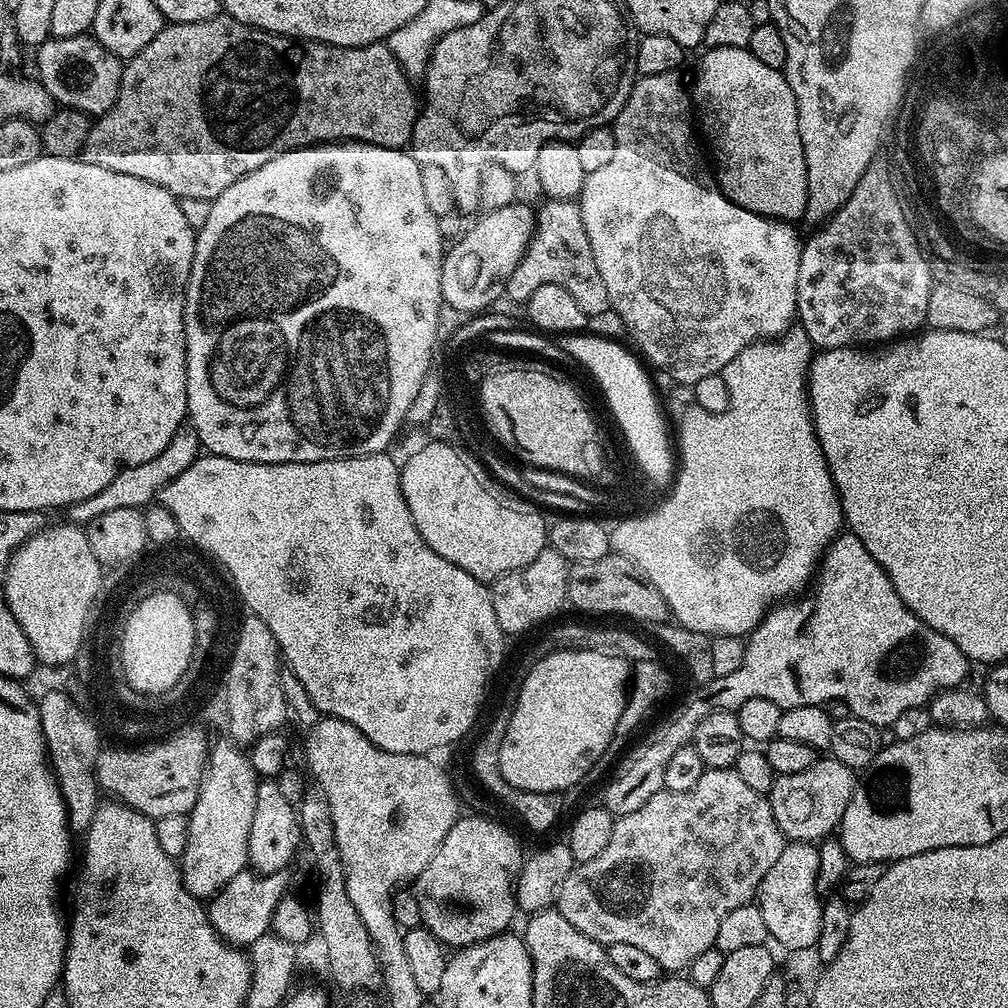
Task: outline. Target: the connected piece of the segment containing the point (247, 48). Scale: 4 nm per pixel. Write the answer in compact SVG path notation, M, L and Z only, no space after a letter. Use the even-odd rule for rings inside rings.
M221 14L203 20L202 22L186 22L185 24L165 23L163 30L153 38L146 47L138 50L138 54L134 54L127 63L124 64L124 73L120 79L120 93L116 99L116 104L102 117L99 117L91 125L88 131L88 137L85 144L79 152L79 159L90 162L90 166L102 166L102 170L114 170L114 174L134 174L134 178L146 178L146 182L154 182L154 186L162 186L166 190L170 190L170 194L174 194L181 201L188 200L204 200L203 202L211 202L218 198L218 194L222 194L222 190L226 190L226 186L234 186L234 182L238 182L238 178L242 178L246 174L250 174L254 170L258 170L258 166L266 166L266 162L270 162L270 158L278 158L278 154L289 152L295 148L308 148L311 144L331 144L333 142L359 142L362 144L377 144L378 146L386 146L387 148L403 148L407 149L412 144L412 131L416 125L418 115L418 92L412 89L413 81L402 70L402 66L398 62L398 58L394 58L394 54L389 50L387 43L368 44L364 48L339 48L333 44L323 44L317 40L300 40L296 36L279 36L273 32L263 32L260 28L252 28L248 24L243 24L227 14Z

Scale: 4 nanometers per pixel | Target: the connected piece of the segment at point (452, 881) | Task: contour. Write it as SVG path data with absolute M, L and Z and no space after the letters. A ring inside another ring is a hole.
M461 815L450 834L442 838L438 854L430 858L426 870L416 877L414 891L418 906L424 918L423 927L437 936L440 943L452 950L469 948L483 940L489 940L513 927L512 919L518 916L516 907L516 879L520 877L520 867L524 865L526 852L520 849L516 836L508 828L503 828L496 820L487 820L484 816Z

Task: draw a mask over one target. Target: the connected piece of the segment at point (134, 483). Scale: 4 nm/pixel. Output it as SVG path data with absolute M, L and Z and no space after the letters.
M191 426L182 427L178 434L174 434L174 438L170 438L170 446L166 446L166 450L158 454L158 458L150 458L150 462L142 462L133 468L123 468L114 478L114 482L106 486L106 490L98 490L94 498L86 498L71 505L66 512L67 519L73 524L87 526L94 518L98 518L98 514L106 514L106 510L147 509L159 497L161 490L170 482L174 482L174 478L178 478L178 474L188 469L201 454L202 445L196 431Z

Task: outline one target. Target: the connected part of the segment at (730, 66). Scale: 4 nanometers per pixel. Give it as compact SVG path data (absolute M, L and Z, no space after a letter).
M722 46L721 48L708 48L705 56L701 58L700 65L696 68L696 81L690 84L690 99L698 109L698 116L704 119L704 132L716 151L716 164L714 160L714 175L716 183L726 194L728 200L734 201L738 206L750 210L759 216L770 216L774 220L785 222L797 222L804 220L808 211L808 171L806 170L806 158L802 150L802 134L798 130L798 102L794 98L794 90L790 90L790 82L786 82L783 71L771 68L758 62L754 54L747 48L735 48L734 46Z

